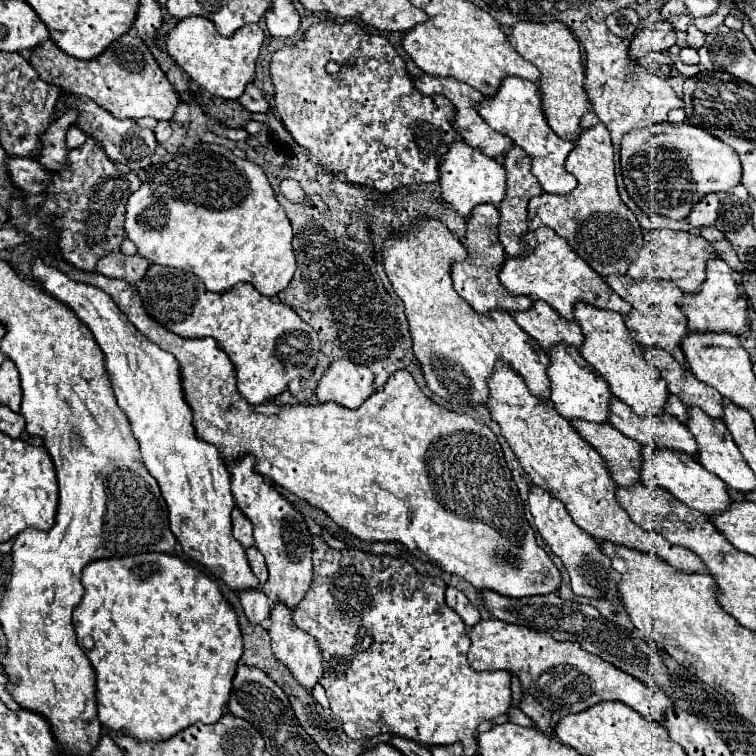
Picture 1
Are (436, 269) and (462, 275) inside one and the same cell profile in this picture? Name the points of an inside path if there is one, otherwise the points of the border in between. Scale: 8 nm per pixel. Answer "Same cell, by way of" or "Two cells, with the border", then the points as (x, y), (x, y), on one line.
Two cells, with the border (463, 242), (465, 249), (468, 251), (469, 258), (450, 266), (452, 269), (452, 280), (454, 281), (456, 292), (478, 312)

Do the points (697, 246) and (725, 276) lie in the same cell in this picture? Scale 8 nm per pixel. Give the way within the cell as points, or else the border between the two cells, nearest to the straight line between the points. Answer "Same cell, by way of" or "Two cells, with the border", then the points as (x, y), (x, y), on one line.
Two cells, with the border (686, 293), (690, 293), (693, 295), (699, 294), (701, 292), (701, 287), (704, 285), (706, 279), (707, 263), (710, 260), (721, 258)

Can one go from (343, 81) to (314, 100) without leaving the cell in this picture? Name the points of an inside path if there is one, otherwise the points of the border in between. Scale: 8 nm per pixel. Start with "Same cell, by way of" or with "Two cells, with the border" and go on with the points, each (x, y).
Same cell, by way of (312, 98)

